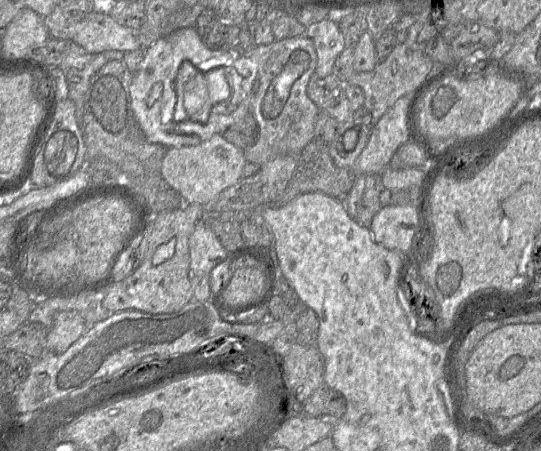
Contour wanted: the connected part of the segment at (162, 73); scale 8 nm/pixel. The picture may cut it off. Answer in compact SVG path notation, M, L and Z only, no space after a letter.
M195 27L181 28L166 37L160 38L144 50L144 58L133 73L129 87L130 104L140 129L148 141L163 145L166 148L195 146L210 139L213 135L222 135L230 126L245 117L245 105L238 107L228 115L211 114L206 122L185 124L187 114L184 110L184 86L190 80L189 73L179 74L179 69L185 61L189 61L198 72L206 74L219 67L233 66L236 56L227 50L210 50L202 41Z

